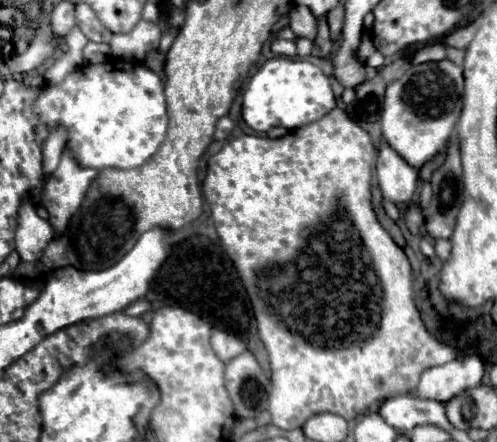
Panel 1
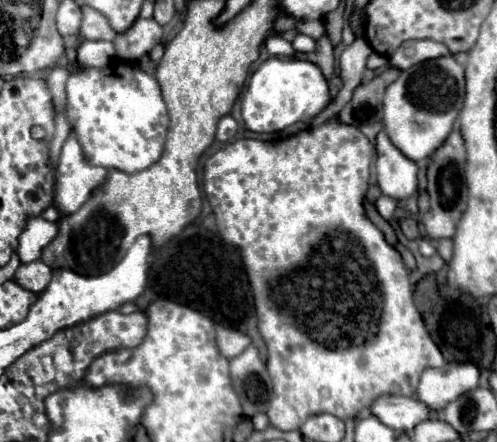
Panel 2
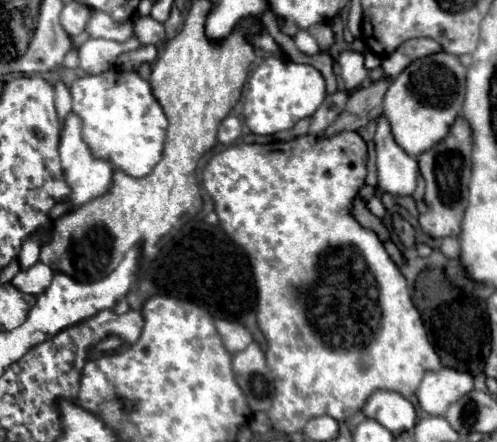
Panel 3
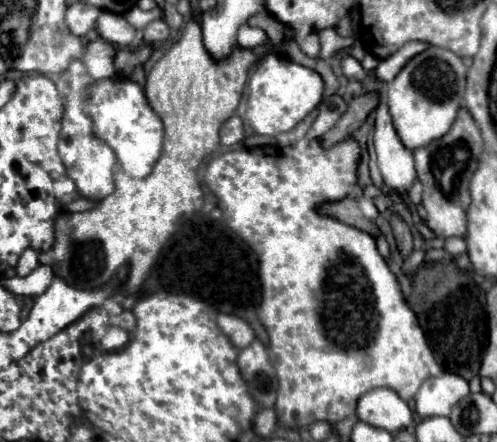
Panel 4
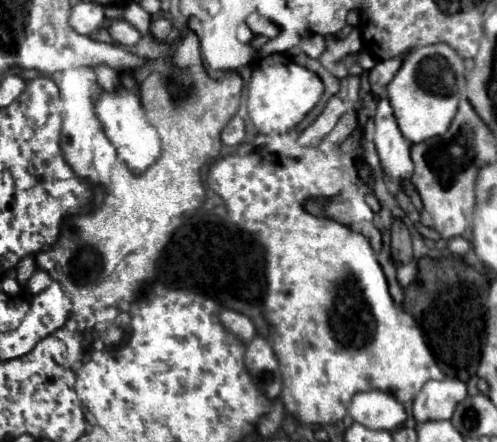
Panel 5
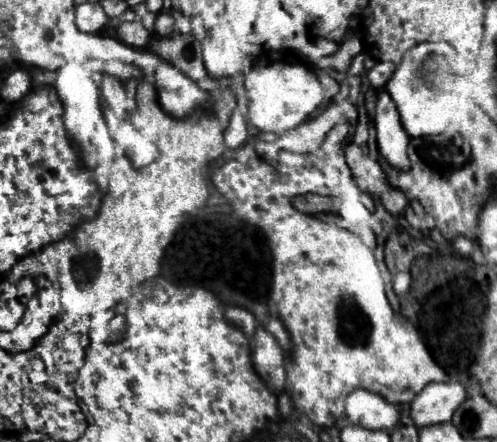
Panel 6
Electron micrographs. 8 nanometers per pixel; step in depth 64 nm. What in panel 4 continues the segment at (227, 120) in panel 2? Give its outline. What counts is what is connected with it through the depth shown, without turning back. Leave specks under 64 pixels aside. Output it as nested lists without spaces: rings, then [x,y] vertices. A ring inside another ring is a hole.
[[[232,116],[232,118],[226,122],[224,130],[220,132],[220,142],[222,142],[224,146],[234,146],[234,144],[238,144],[242,138],[244,138],[244,124],[242,124],[240,116]]]

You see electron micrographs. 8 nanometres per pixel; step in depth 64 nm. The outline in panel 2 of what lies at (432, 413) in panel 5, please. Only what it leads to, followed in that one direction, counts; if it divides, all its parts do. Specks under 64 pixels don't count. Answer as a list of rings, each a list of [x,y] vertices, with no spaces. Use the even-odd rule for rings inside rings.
[[[450,362],[444,368],[426,368],[418,386],[418,400],[436,412],[442,412],[446,404],[476,388],[478,376],[478,368],[470,362]]]

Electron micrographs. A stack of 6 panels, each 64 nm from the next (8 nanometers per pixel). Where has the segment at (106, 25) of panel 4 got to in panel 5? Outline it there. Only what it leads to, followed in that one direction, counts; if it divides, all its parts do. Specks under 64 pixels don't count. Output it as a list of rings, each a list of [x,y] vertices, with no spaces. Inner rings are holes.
[[[116,20],[116,22],[112,22],[112,26],[110,26],[110,36],[112,36],[112,40],[114,40],[116,44],[122,44],[122,46],[134,46],[134,44],[142,38],[142,34],[138,32],[138,28],[132,26],[132,24],[126,22],[126,20]]]

